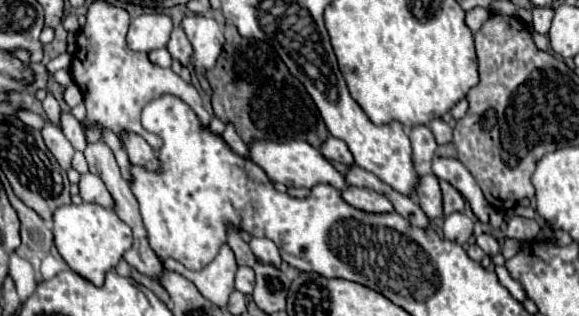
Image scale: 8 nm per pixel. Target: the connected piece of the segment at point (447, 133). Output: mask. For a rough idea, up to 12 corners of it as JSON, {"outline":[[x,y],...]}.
{"outline":[[433,119],[429,129],[439,145],[451,143],[453,129],[443,119]]}

